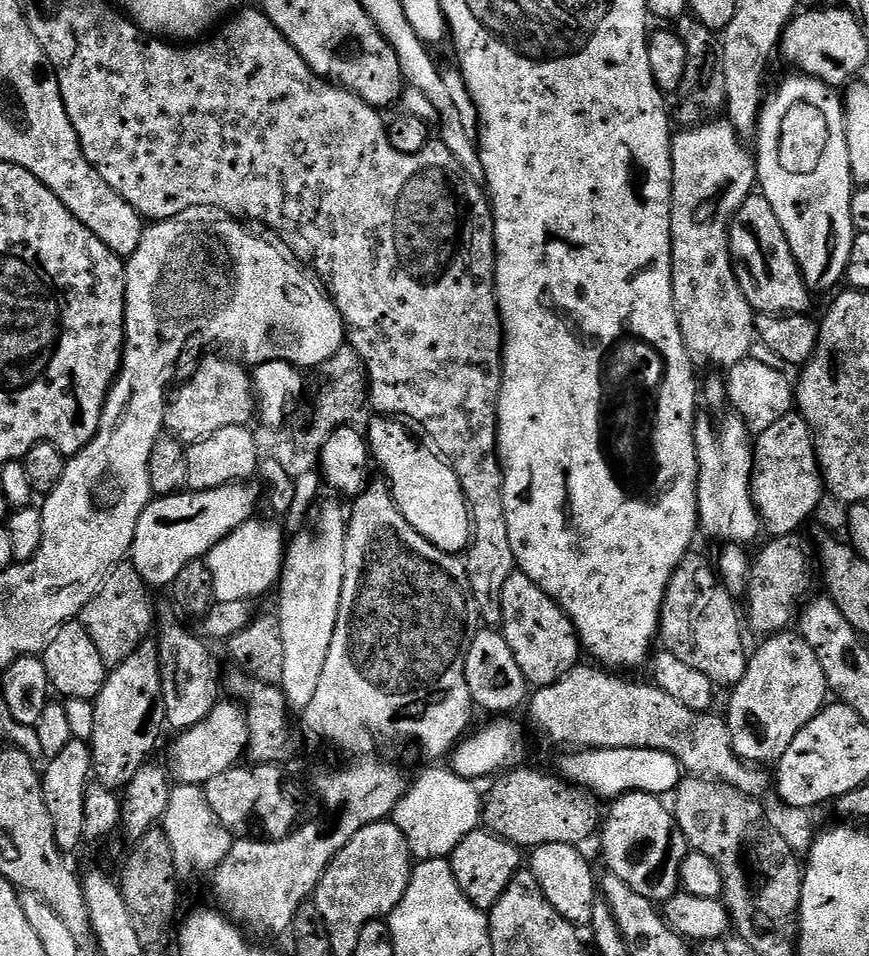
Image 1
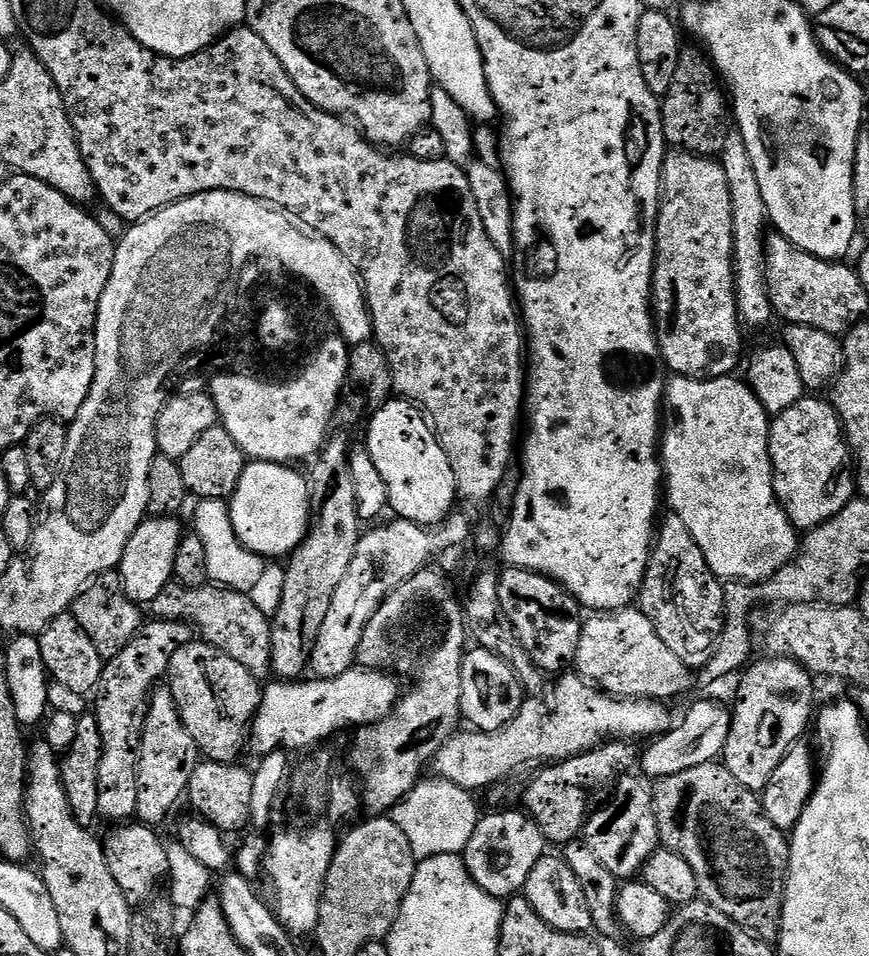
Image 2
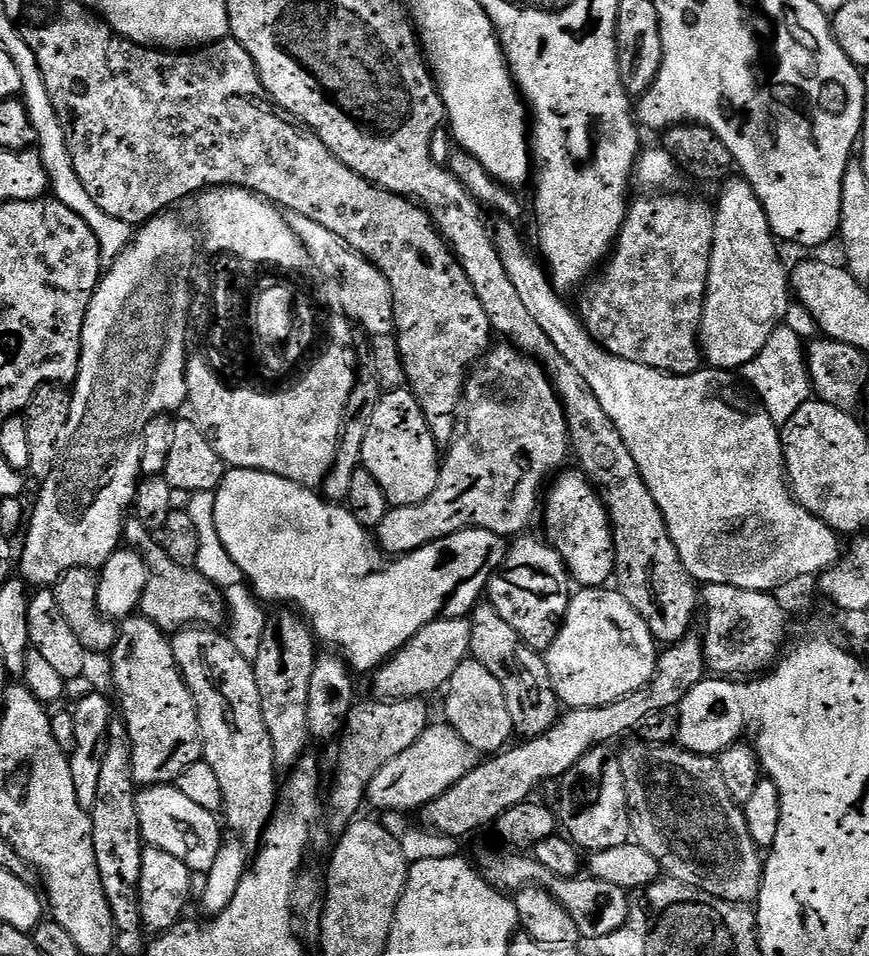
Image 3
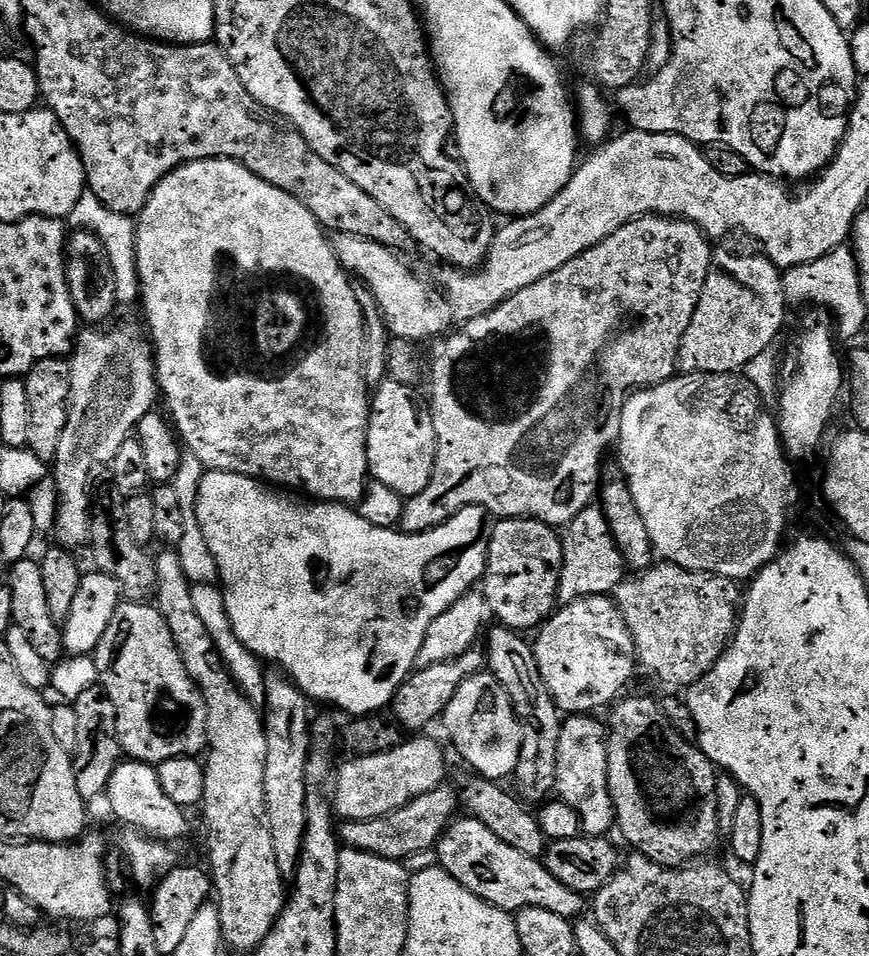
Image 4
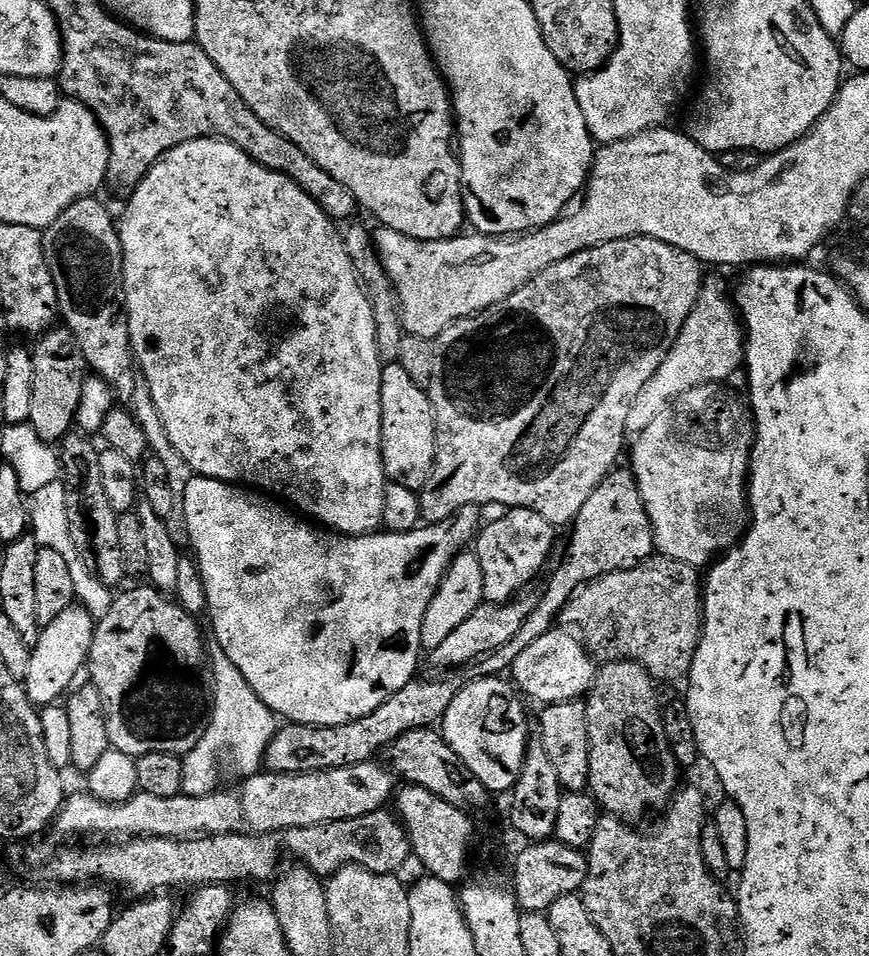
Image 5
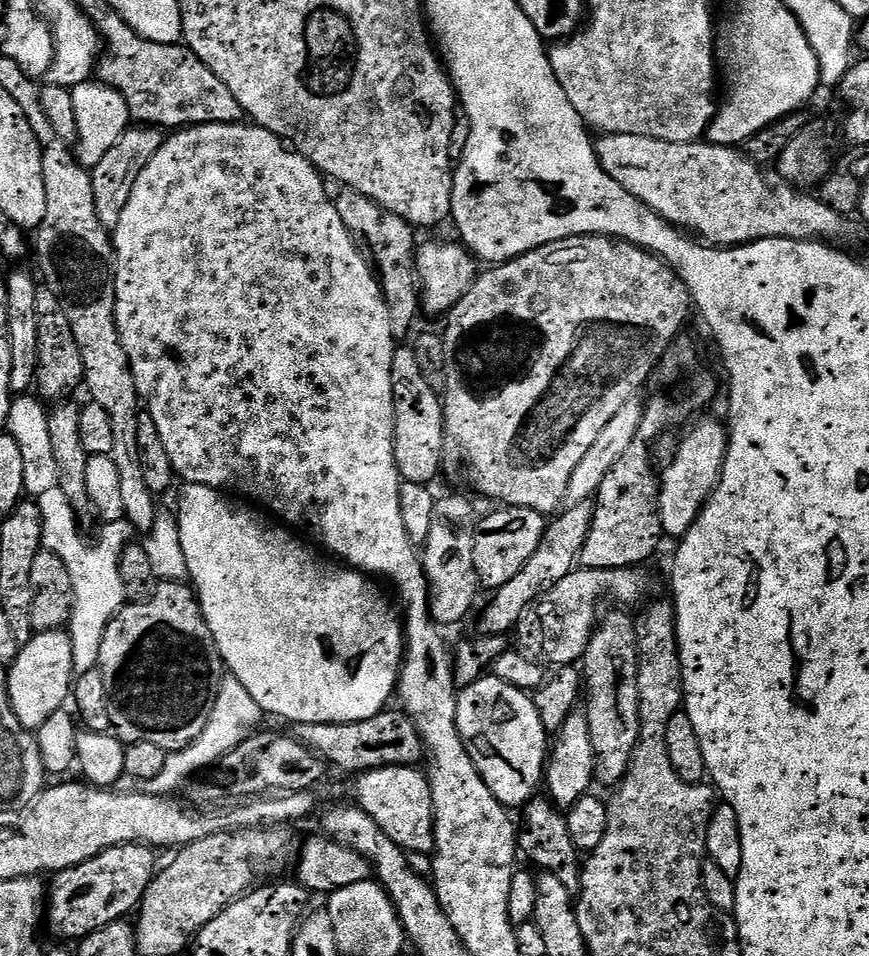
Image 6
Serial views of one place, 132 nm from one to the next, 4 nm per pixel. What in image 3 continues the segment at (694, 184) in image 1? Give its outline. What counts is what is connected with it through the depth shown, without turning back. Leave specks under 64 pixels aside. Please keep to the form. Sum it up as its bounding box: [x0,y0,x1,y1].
[578,190,716,376]

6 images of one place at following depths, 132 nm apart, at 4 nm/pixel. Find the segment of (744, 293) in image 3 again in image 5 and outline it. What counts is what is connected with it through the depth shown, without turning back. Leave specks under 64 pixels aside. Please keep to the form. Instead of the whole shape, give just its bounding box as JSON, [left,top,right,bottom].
[625,275,744,438]

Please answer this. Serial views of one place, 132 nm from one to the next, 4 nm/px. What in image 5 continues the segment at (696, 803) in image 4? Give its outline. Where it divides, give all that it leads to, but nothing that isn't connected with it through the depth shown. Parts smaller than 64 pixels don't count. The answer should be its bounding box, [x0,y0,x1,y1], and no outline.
[586,660,682,821]

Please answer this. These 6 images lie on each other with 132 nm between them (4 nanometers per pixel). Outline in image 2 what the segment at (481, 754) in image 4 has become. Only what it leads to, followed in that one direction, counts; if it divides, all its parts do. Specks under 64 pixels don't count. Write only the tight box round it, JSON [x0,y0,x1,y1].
[460,647,526,732]

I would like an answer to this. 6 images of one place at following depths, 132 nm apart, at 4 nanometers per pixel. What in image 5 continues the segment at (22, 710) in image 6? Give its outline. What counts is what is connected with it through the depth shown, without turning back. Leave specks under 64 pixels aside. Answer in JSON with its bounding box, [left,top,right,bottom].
[22,606,97,706]

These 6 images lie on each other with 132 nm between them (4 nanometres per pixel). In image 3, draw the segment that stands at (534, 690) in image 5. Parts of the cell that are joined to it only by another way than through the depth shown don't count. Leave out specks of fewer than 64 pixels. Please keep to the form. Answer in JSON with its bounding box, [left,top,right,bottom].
[546,586,658,709]

